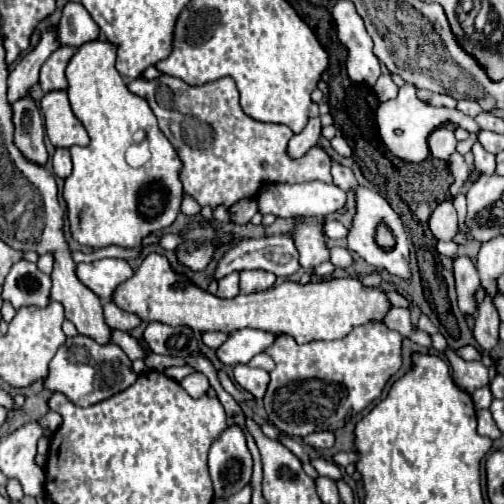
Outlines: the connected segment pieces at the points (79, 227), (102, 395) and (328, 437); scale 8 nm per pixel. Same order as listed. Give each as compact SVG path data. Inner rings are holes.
M100 39L78 47L78 53L66 67L68 85L70 81L92 75L92 83L78 83L78 99L70 99L74 115L90 135L90 145L70 149L74 171L64 183L64 201L68 205L72 235L78 243L92 249L108 245L140 245L146 235L174 223L184 197L184 189L178 179L182 163L172 143L160 131L148 103L128 91L122 75L114 67L114 59L114 45ZM136 131L146 133L148 149L152 153L152 159L138 169L130 167L124 159L126 149L134 143L132 137Z
M76 335L66 339L66 343L58 347L56 355L50 361L50 375L46 377L44 387L64 393L72 403L80 407L88 407L128 389L136 379L138 375L132 369L132 361L118 345L100 345L90 337Z
M318 431L318 433L310 433L302 439L304 443L308 443L314 449L328 449L334 445L334 433L332 431Z

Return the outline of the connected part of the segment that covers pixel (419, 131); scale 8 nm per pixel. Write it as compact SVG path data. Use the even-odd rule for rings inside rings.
M404 85L396 99L382 103L378 107L376 121L378 121L380 137L382 137L384 145L388 147L388 151L392 151L396 157L400 157L404 161L414 161L414 163L420 163L430 155L428 137L442 123L452 123L452 125L456 125L460 129L466 129L468 133L480 133L480 127L476 127L476 121L472 117L468 117L468 115L464 115L464 113L460 113L456 109L432 107L432 105L422 103L416 97L416 87L414 85Z

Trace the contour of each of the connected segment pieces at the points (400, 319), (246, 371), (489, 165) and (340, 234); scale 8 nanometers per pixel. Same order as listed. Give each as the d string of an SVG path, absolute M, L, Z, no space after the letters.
M390 305L388 313L384 315L382 321L384 321L390 329L398 331L400 335L404 335L404 337L408 337L408 339L412 339L412 341L416 341L416 343L420 343L420 345L424 345L424 347L430 347L430 337L428 337L426 333L422 333L422 331L414 331L414 329L412 329L410 309L408 309L408 307L394 307L394 305Z
M236 365L234 367L234 381L250 391L256 399L262 399L264 393L266 393L266 387L268 387L268 371L264 369L254 369L254 367L248 367L248 365Z
M474 143L472 153L474 153L474 167L480 173L494 175L494 171L496 171L496 157L492 153L488 153L480 143Z
M331 220L325 223L324 232L330 239L340 239L347 236L348 229L337 220Z

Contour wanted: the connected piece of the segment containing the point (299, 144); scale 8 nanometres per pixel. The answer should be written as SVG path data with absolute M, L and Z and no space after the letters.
M314 117L314 119L308 121L308 125L304 127L302 133L294 135L288 141L288 155L292 155L292 159L298 159L300 155L306 155L318 143L318 137L320 137L320 119Z

